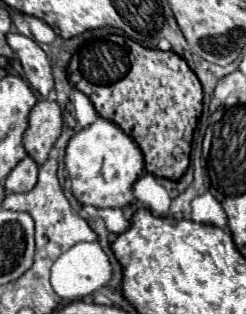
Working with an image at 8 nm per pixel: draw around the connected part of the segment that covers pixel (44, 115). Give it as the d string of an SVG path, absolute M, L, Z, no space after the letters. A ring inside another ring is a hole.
M41 98L29 114L29 128L25 130L23 136L23 144L29 156L33 156L33 160L39 166L47 160L49 150L53 148L55 140L61 134L61 126L63 126L63 118L59 104Z

